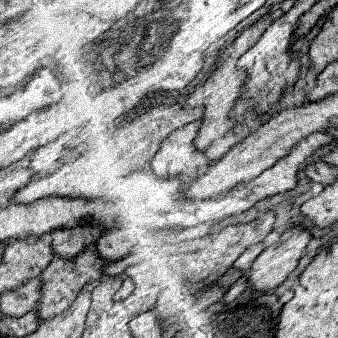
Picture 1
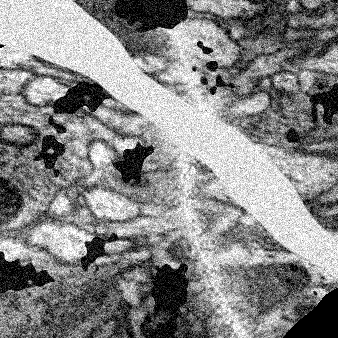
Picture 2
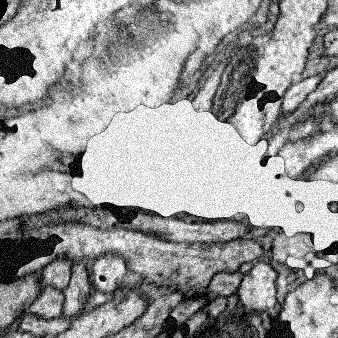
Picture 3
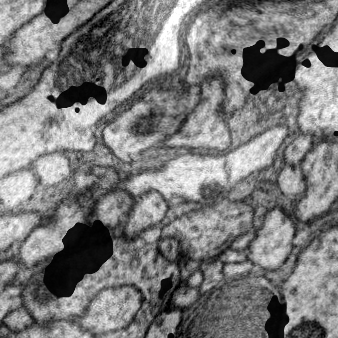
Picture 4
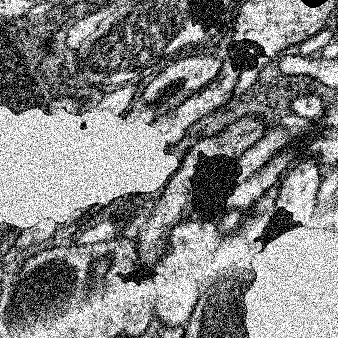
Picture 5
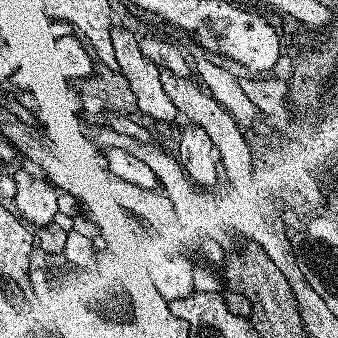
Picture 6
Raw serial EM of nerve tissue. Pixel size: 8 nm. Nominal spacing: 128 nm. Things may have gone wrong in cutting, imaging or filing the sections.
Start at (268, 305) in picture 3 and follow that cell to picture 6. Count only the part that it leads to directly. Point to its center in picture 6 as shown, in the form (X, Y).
(38, 203)

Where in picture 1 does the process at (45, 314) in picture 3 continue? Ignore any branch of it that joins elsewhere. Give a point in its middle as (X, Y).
(27, 300)

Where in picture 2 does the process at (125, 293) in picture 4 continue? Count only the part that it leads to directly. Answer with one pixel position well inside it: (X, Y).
(18, 135)

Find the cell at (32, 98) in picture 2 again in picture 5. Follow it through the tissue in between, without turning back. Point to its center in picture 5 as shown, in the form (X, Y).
(174, 306)

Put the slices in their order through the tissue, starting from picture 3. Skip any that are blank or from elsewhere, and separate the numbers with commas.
3, 1, 4, 2, 5, 6

